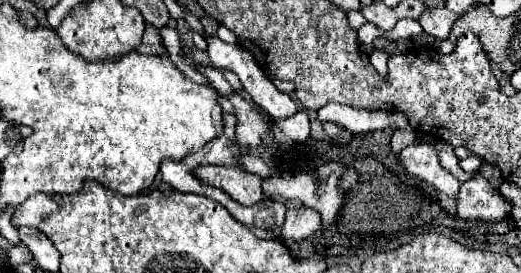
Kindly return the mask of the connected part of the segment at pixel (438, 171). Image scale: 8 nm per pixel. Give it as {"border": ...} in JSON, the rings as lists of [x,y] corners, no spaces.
{"border":[[[429,143],[409,145],[401,151],[399,161],[409,175],[425,179],[427,183],[431,183],[435,189],[447,193],[449,197],[455,197],[459,193],[461,183],[439,165],[433,145],[429,145]]]}

